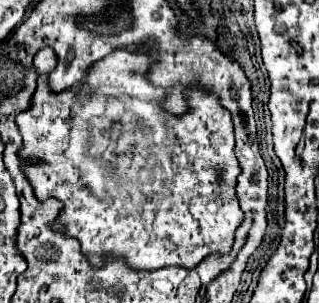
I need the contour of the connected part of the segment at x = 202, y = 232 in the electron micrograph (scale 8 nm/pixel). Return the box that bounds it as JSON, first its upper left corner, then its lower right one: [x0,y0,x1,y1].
[17,49,243,271]

